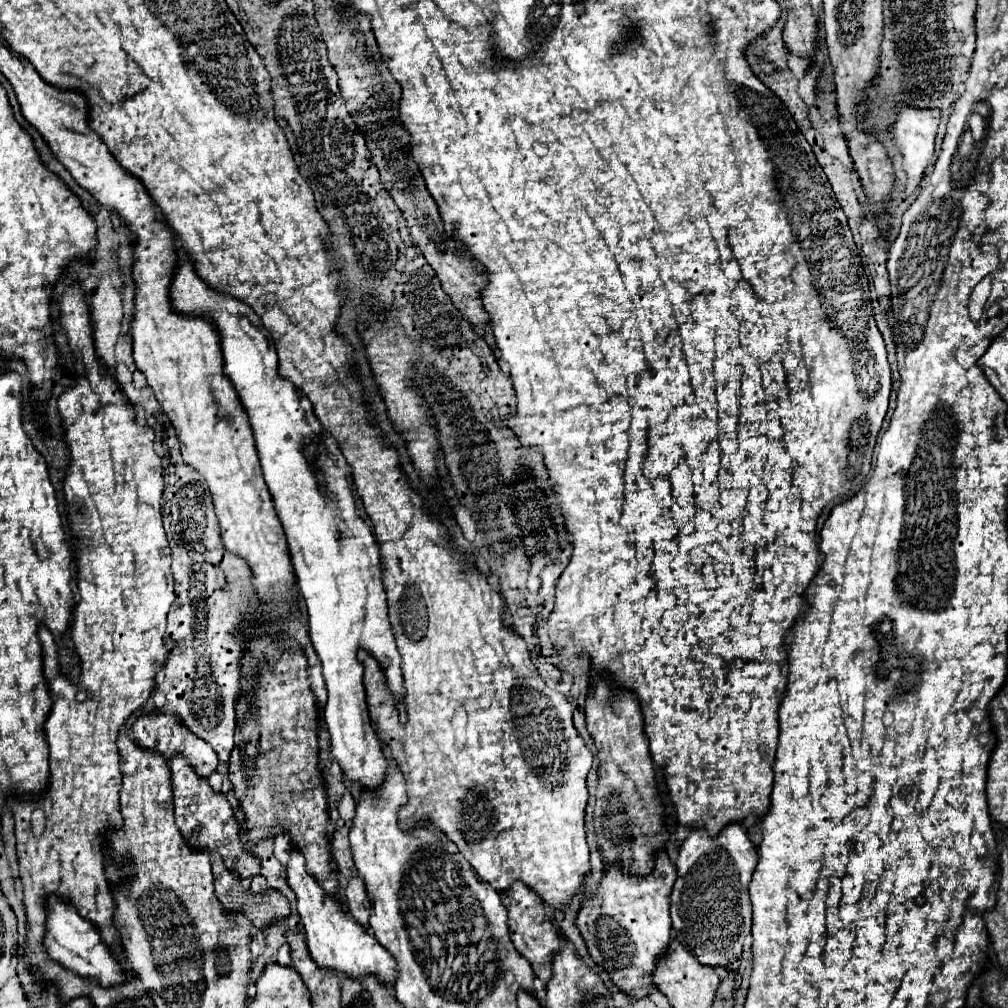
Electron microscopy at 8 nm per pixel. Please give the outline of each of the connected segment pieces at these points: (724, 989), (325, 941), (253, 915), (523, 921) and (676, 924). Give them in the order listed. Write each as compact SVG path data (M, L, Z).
M728 969L728 977L724 977L720 981L718 991L716 991L716 997L718 999L726 999L726 997L730 997L734 993L734 981L736 981L734 977L736 977L736 971L734 969Z
M292 845L288 849L288 855L290 857L286 865L286 879L298 899L298 913L304 925L306 943L308 943L312 959L322 967L334 969L350 977L364 977L366 973L366 975L376 975L384 983L394 983L396 981L394 957L376 941L376 937L372 937L372 933L366 927L354 921L354 917L346 909L342 889L338 887L336 895L324 893L324 889L320 889L320 883L314 881L310 873L306 873L304 855L300 853L300 849Z
M210 853L212 863L218 863L214 871L220 871L214 879L216 897L224 905L226 911L244 911L244 915L256 927L266 927L274 919L290 915L290 903L278 889L266 889L266 893L252 893L244 889L240 877L236 877L230 869L224 867L222 857L218 853Z
M514 881L510 885L510 889L502 893L502 897L508 903L508 931L510 931L510 939L512 939L514 947L530 961L536 977L540 977L546 983L548 977L552 975L552 971L550 971L552 953L556 953L560 949L560 937L558 937L548 913L544 911L540 897L536 893L532 893L532 889L528 889L528 885L524 885L522 881Z
M730 823L718 835L710 835L704 827L694 827L684 839L676 869L678 879L672 889L672 929L676 939L694 953L704 965L734 965L748 947L752 905L748 899L748 883L754 873L758 855L746 835L742 823Z

